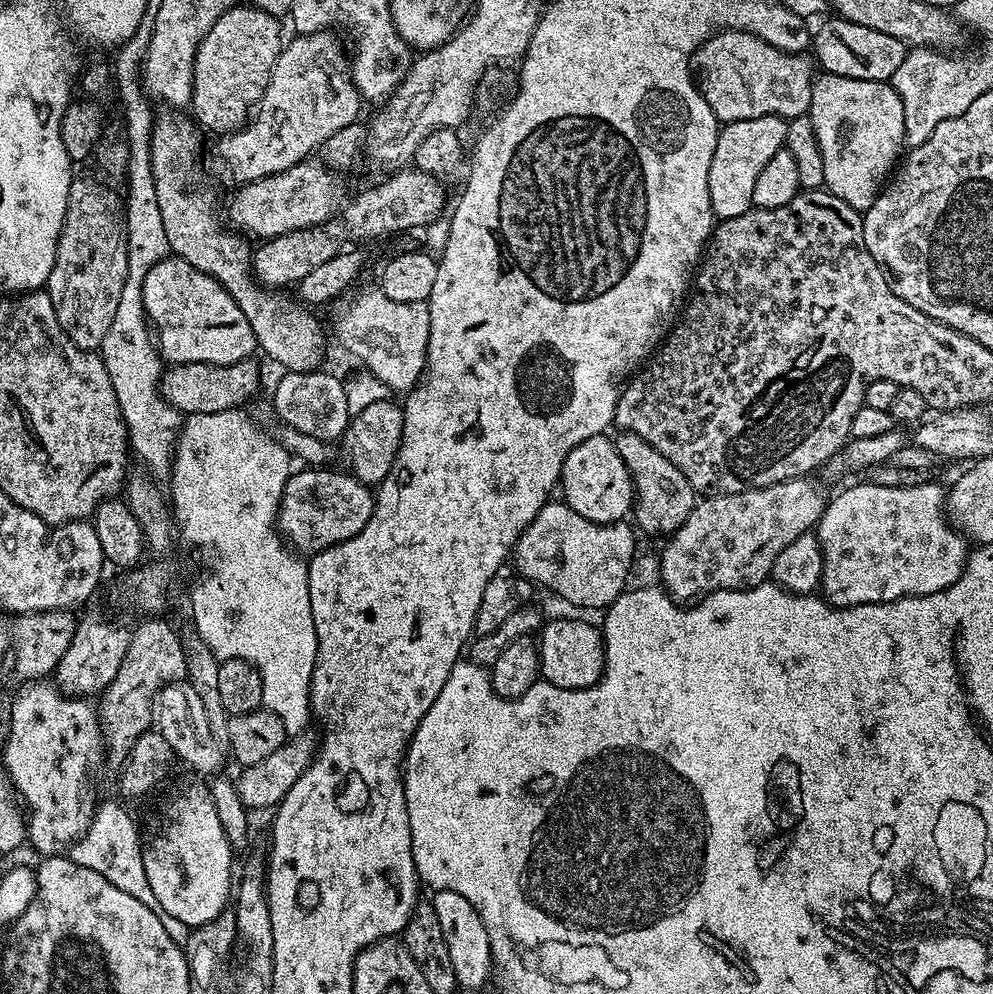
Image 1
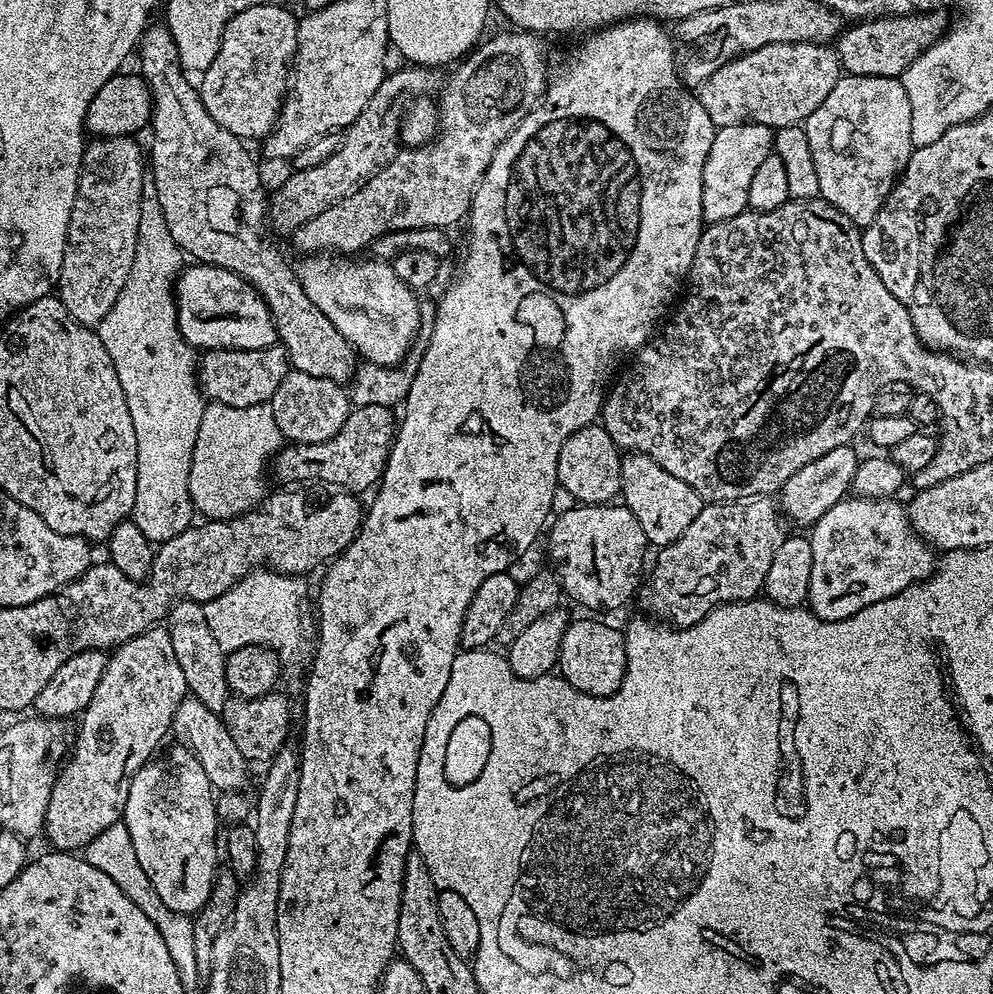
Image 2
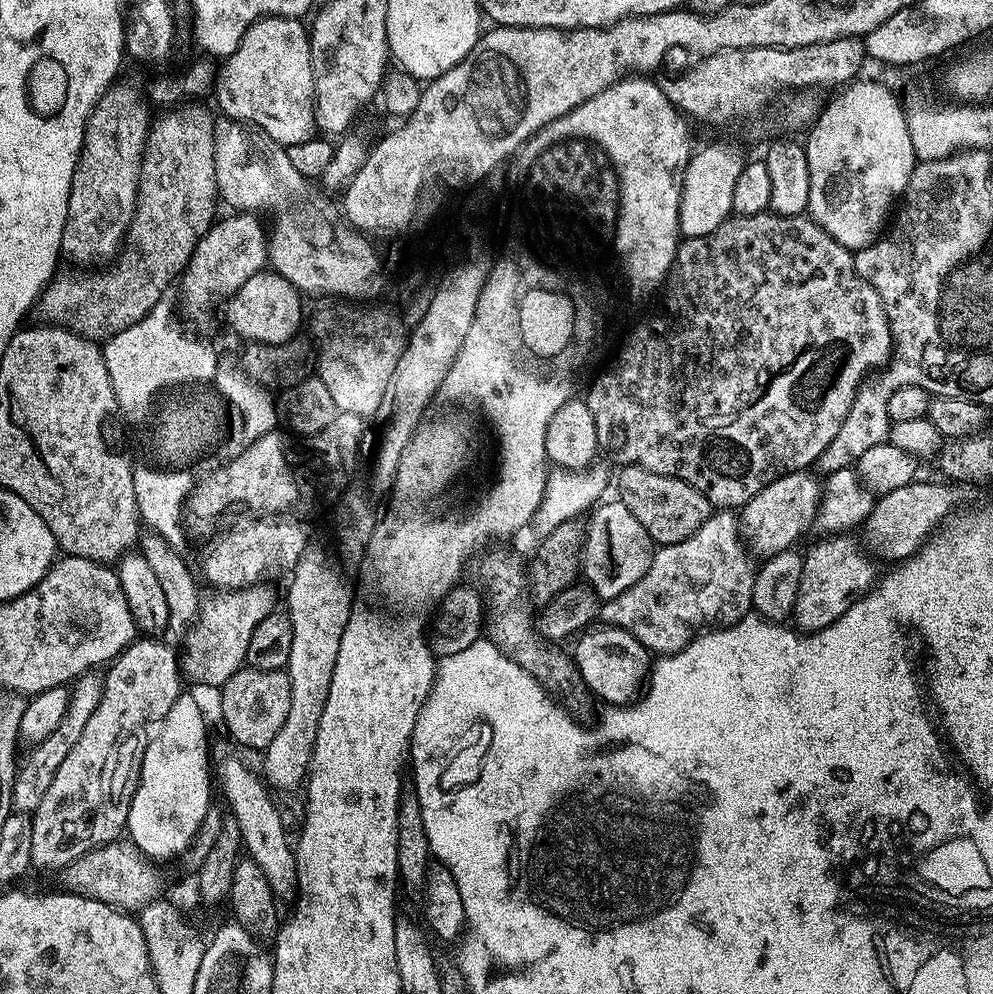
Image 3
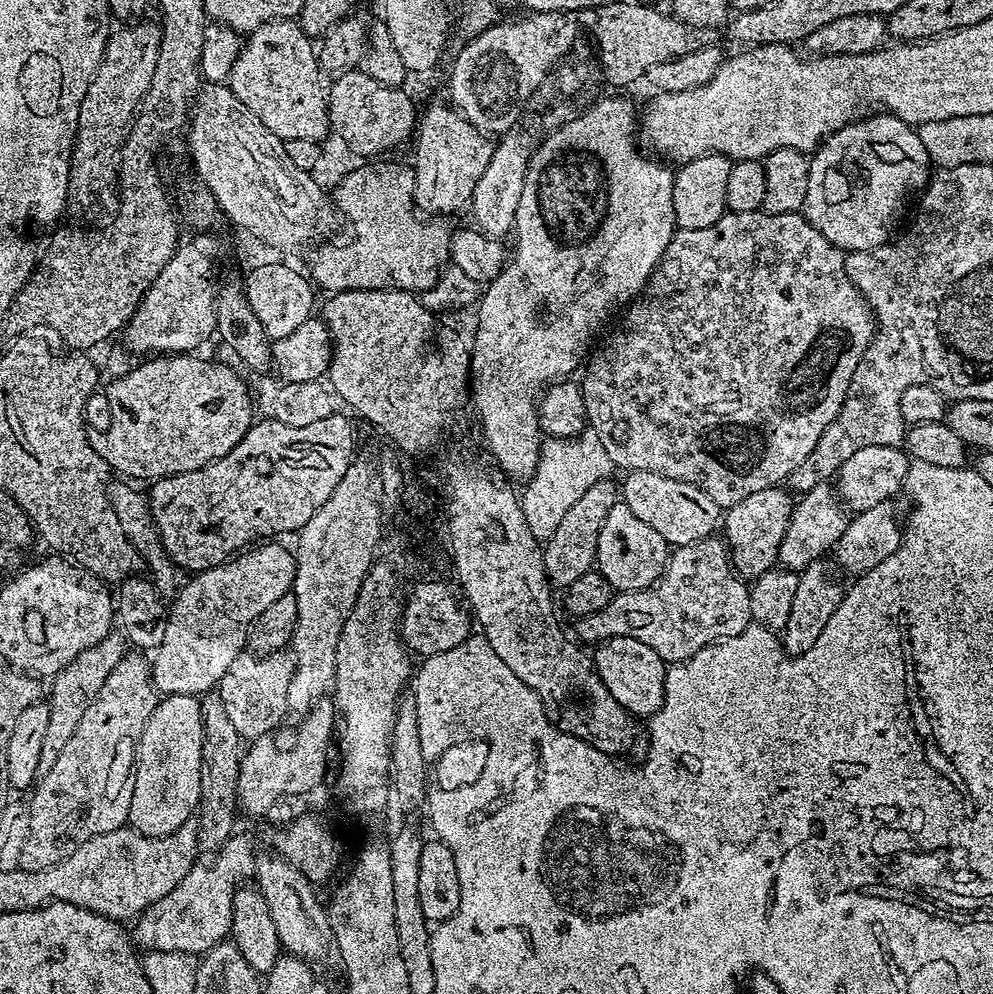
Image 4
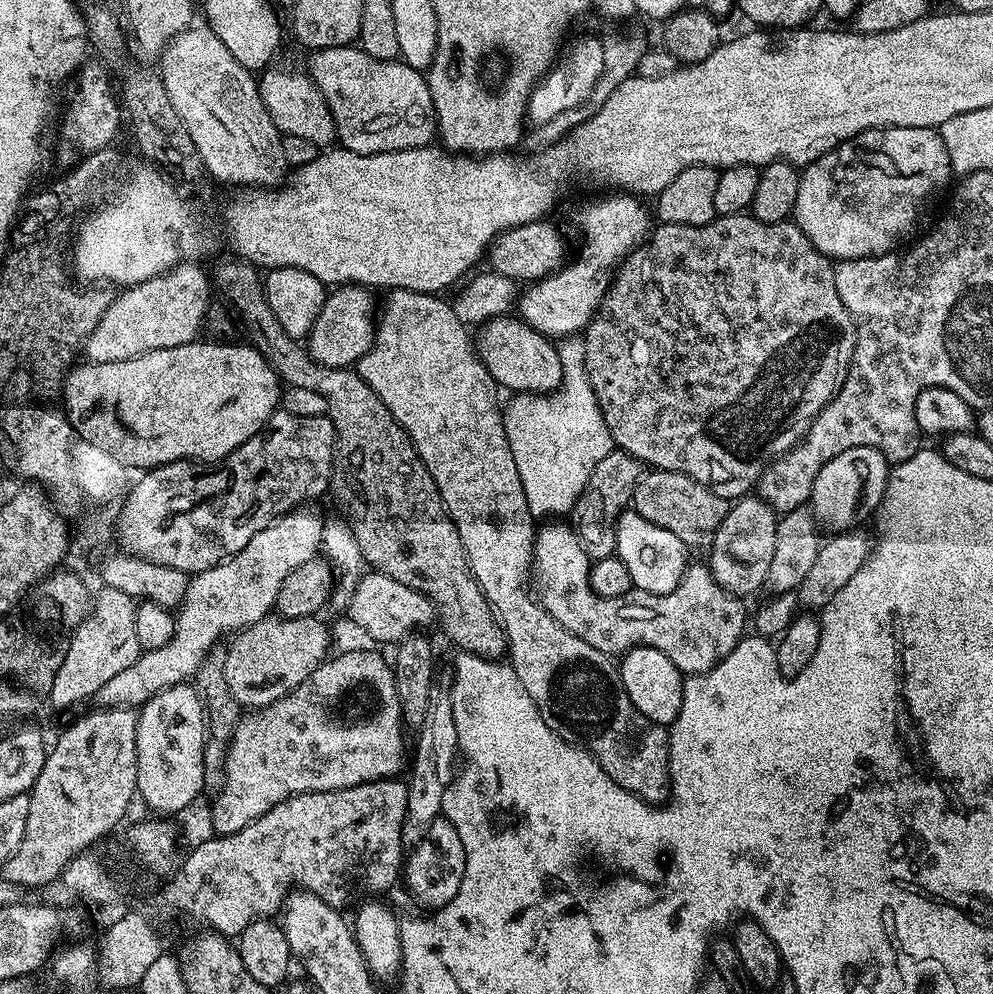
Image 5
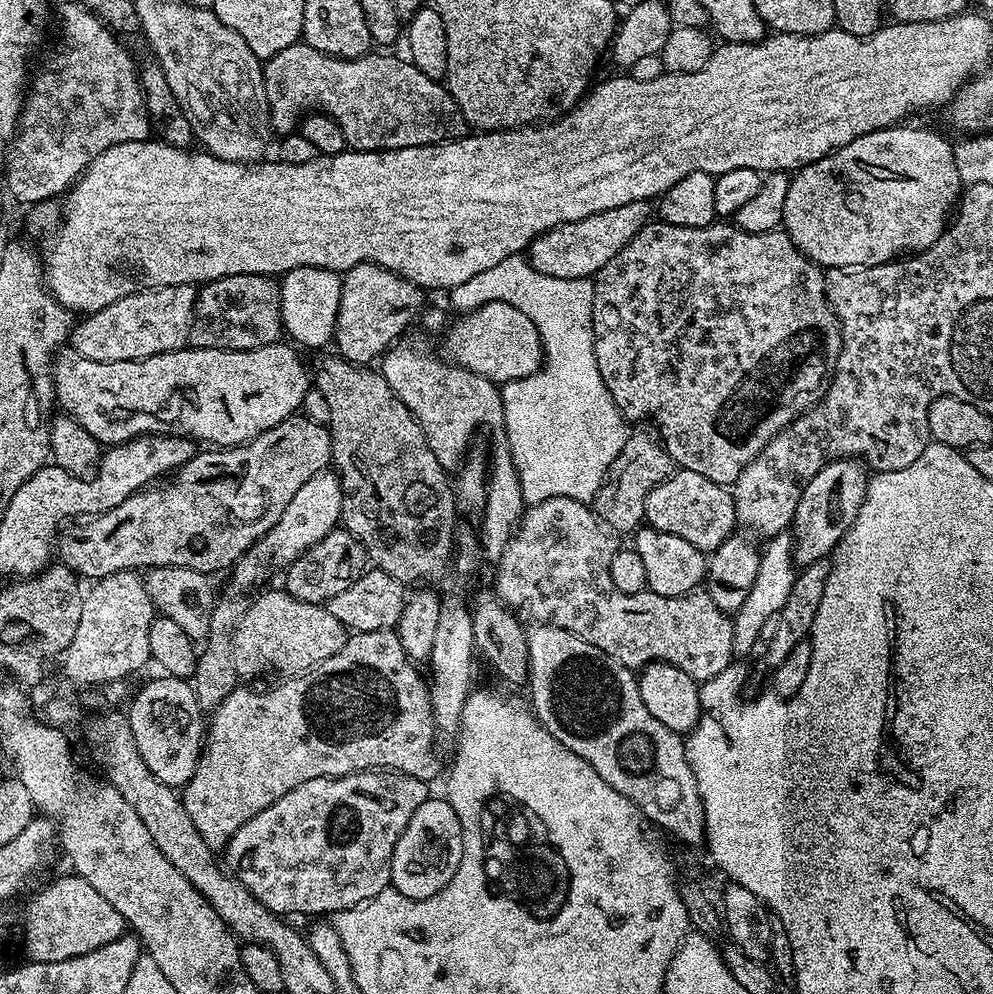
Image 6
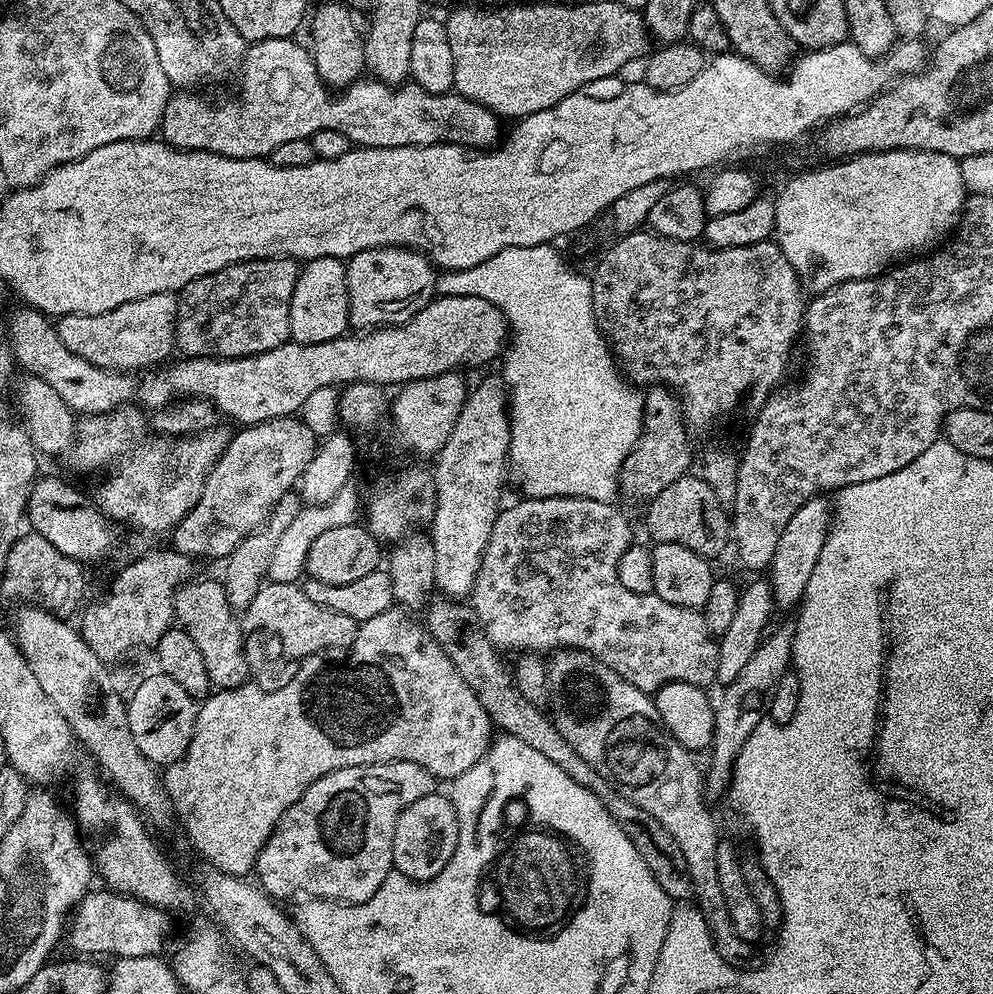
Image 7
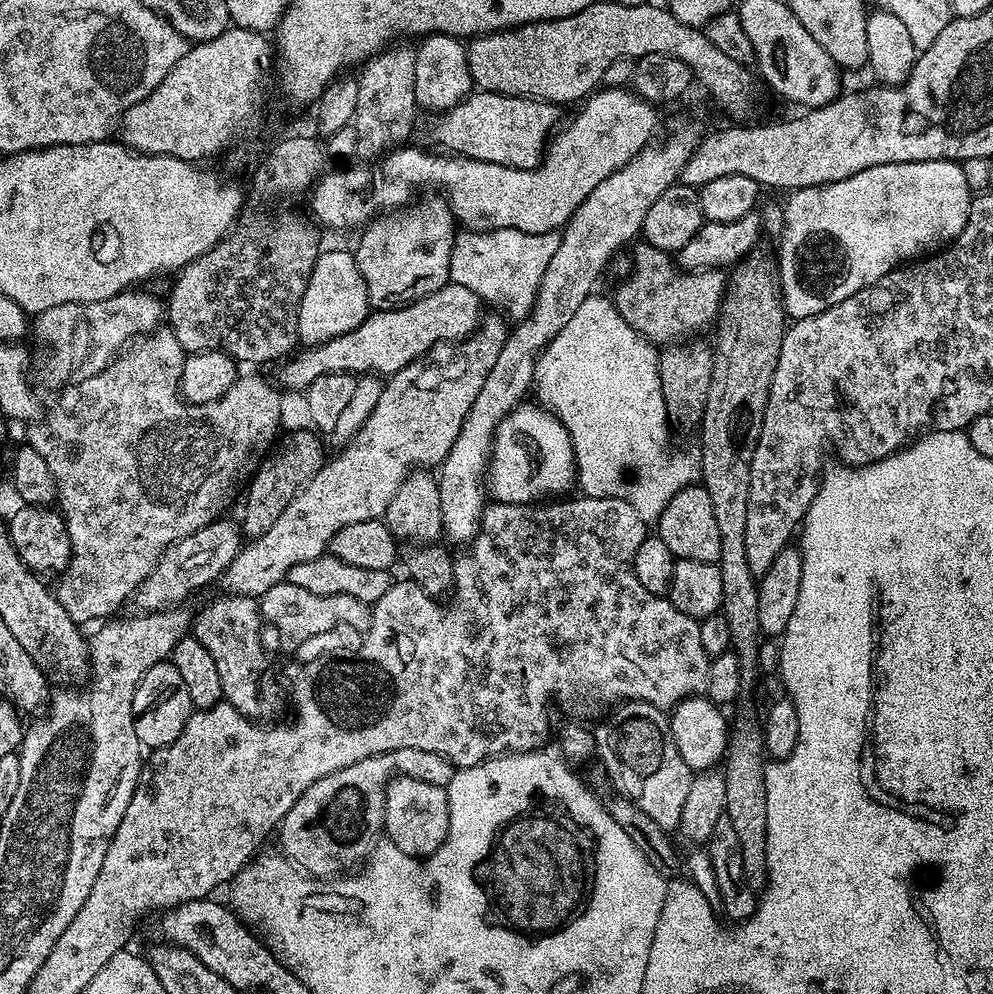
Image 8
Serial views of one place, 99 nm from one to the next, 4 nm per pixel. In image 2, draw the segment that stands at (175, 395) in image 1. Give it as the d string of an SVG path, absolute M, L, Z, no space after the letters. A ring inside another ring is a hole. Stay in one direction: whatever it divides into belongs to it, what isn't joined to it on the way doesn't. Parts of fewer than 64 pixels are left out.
M283 346L258 350L229 350L213 348L205 351L198 368L198 381L203 395L209 401L245 408L271 401L274 390L290 371L288 352Z

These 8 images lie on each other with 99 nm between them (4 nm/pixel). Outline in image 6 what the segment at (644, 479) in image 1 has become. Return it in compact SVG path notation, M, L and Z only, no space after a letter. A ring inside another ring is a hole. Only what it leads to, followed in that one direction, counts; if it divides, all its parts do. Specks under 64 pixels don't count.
M685 468L673 471L672 475L667 476L662 483L654 486L654 490L650 490L650 494L646 498L644 520L647 527L657 528L666 534L674 534L676 537L690 542L690 546L694 546L705 554L711 554L718 546L722 546L722 542L726 542L738 528L731 491L725 485L710 482L710 478L702 478L702 474L694 474L694 470Z

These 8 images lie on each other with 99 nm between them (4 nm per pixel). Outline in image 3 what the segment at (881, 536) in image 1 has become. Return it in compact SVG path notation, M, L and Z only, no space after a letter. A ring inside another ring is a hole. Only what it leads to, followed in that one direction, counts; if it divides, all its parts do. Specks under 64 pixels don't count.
M828 534L809 552L803 553L802 582L798 585L798 602L794 624L805 633L816 632L834 623L861 596L873 591L877 583L876 568L860 553L860 544L852 534Z

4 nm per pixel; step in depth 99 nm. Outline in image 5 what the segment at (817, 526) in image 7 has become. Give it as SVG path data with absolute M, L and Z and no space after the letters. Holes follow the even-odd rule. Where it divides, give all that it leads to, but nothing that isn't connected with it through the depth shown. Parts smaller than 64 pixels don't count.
M863 444L850 450L842 450L842 454L830 458L830 462L826 462L822 470L818 470L818 478L814 478L810 501L813 516L832 534L863 525L860 523L868 515L871 517L884 501L889 475L890 462L877 448Z

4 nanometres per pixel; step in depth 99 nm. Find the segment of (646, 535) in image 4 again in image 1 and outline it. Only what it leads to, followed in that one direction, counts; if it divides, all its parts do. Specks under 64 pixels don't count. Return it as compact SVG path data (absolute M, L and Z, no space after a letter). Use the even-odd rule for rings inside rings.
M549 502L544 505L538 518L534 518L534 522L530 522L530 526L526 526L526 530L521 534L514 549L514 560L520 563L519 571L529 580L539 587L541 584L542 587L557 592L566 603L573 604L576 608L606 610L624 593L629 583L628 571L631 570L632 559L636 556L635 535L637 536L637 533L631 523L595 524L582 518L582 514L570 510L563 502Z

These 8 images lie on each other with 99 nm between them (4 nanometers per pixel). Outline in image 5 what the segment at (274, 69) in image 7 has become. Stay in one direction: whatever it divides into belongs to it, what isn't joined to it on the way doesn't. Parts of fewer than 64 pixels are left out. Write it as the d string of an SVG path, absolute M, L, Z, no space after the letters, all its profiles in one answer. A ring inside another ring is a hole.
M359 46L321 48L313 51L311 56L312 61L306 65L307 71L326 98L336 123L339 143L347 151L369 156L375 152L427 148L437 139L436 103L432 101L432 90L429 81L424 81L423 71L412 68L399 59L379 60L366 54Z

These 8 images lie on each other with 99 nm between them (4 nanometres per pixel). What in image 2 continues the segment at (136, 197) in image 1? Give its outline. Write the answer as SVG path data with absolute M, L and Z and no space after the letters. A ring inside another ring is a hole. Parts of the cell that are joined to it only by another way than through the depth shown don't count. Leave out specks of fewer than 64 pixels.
M146 180L143 184L143 198L140 200L134 264L114 306L100 325L97 325L96 333L114 364L115 373L118 374L122 392L126 397L131 422L134 423L138 451L138 482L135 486L135 505L132 507L131 519L153 544L169 541L191 527L195 513L192 499L189 497L189 476L193 448L197 442L206 400L197 378L197 353L192 345L182 338L177 326L172 283L185 262L185 253L174 242L169 227L166 226L165 214L158 201L157 187L152 181Z

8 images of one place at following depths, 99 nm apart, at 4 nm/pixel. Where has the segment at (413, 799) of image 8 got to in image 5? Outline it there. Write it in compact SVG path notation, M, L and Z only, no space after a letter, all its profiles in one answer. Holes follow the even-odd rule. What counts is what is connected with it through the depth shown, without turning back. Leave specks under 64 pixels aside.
M446 818L430 821L422 838L411 845L406 863L402 868L402 880L408 883L408 892L421 904L421 909L435 910L446 906L454 894L458 894L458 886L462 886L462 878L466 870L466 850L462 846L462 838L458 838L458 830Z

